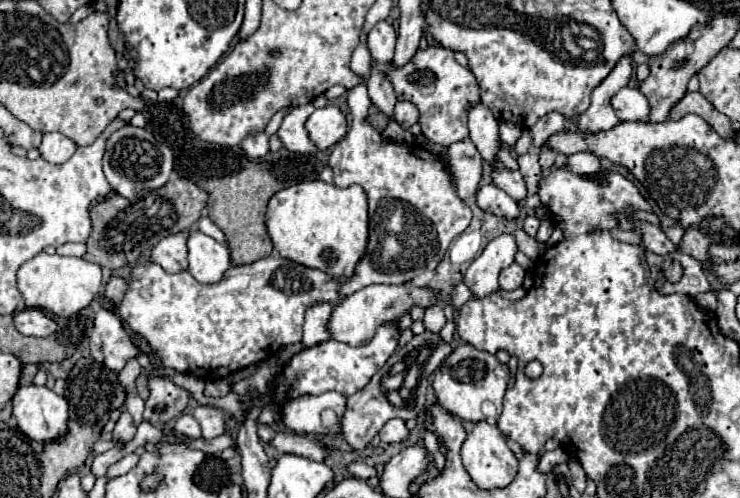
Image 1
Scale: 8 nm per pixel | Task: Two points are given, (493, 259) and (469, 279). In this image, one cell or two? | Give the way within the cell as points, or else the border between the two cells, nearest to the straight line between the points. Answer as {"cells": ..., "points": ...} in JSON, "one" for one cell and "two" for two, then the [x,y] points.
{"cells":"one","points":[[474,269]]}

